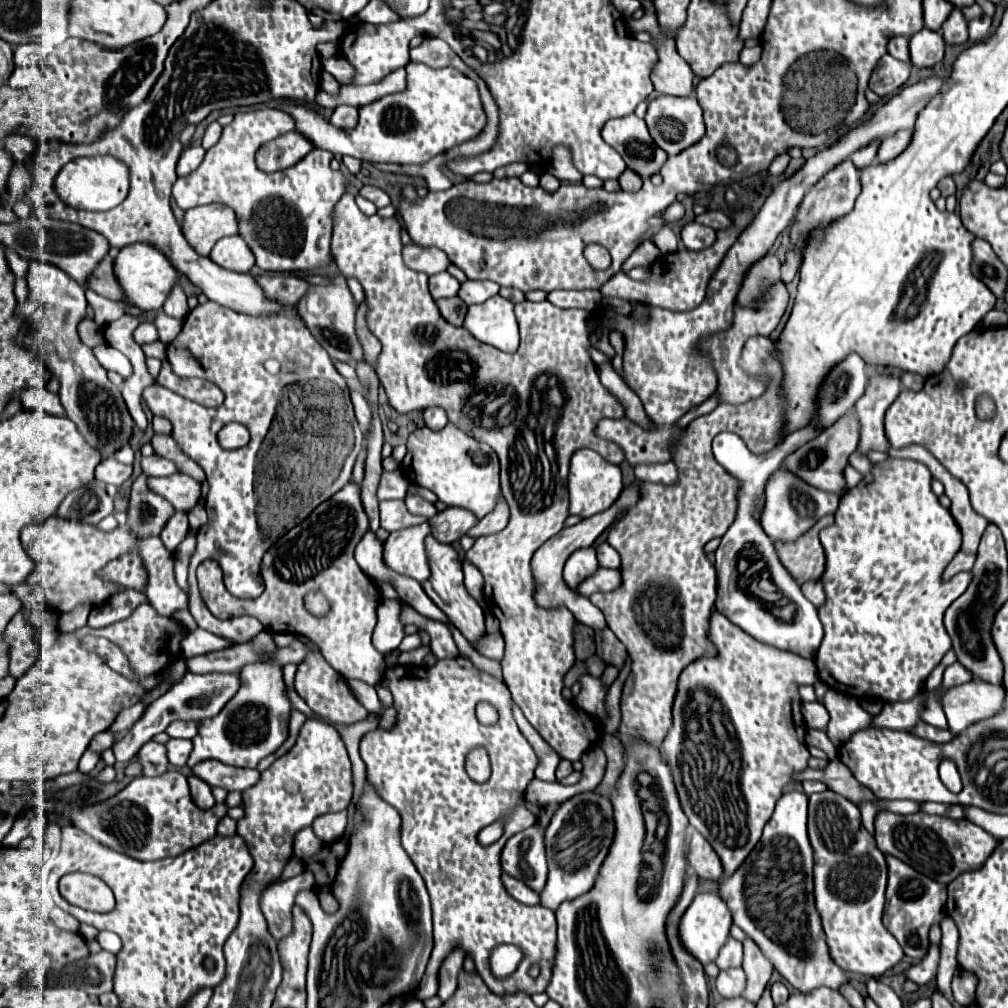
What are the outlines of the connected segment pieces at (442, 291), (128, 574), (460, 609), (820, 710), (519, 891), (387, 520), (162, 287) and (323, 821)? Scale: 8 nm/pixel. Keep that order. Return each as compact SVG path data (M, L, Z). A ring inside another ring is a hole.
M446 271L436 273L430 277L430 293L434 299L442 299L442 297L454 297L460 289L460 283Z
M124 553L122 557L110 561L106 567L98 571L98 577L102 581L118 583L124 589L144 591L146 587L146 569L142 559L136 553Z
M432 535L426 537L424 547L426 547L426 555L428 555L428 565L430 565L430 577L426 581L422 581L424 593L448 615L448 619L456 625L456 629L460 629L460 633L470 643L476 643L484 635L484 613L480 609L480 605L468 595L468 591L462 583L464 573L462 573L462 563L458 559L458 553L454 551L452 545L438 543Z
M804 703L802 707L802 713L804 713L804 721L808 727L814 727L814 729L826 729L828 725L828 713L824 709L822 703Z
M502 873L502 885L506 889L506 893L510 893L516 901L524 903L524 905L538 905L538 895L526 887L522 881L510 877L508 873Z
M394 499L394 501L380 501L380 527L384 527L386 531L398 531L398 529L406 529L418 523L424 523L426 519L420 515L412 515L402 499Z
M134 243L130 247L122 247L120 253L116 255L114 275L116 275L118 285L122 287L126 303L130 303L142 311L158 311L162 307L162 303L166 301L170 289L174 287L178 271L152 245Z
M338 811L338 813L328 813L328 815L320 815L314 819L312 829L340 829L340 835L344 833L348 823L348 813L346 811Z

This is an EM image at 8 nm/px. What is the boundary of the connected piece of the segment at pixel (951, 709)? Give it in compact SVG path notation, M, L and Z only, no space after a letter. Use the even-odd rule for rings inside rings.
M968 681L952 687L942 697L948 729L956 735L972 723L992 717L1004 705L1004 695L1002 687L982 681Z

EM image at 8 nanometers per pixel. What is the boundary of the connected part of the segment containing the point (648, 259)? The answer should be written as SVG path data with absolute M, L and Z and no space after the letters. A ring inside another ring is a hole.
M644 239L644 241L632 251L632 255L624 261L622 271L628 271L628 269L632 269L632 267L650 267L650 265L656 261L658 255L660 255L658 247L656 247L650 239Z

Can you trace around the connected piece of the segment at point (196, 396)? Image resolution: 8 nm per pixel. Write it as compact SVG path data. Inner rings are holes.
M168 361L162 363L162 369L160 369L160 375L156 381L160 385L172 389L174 393L178 393L186 399L192 399L204 407L218 407L224 401L224 393L214 383L210 383L206 379L196 379L196 377L194 379L182 379L172 371Z

